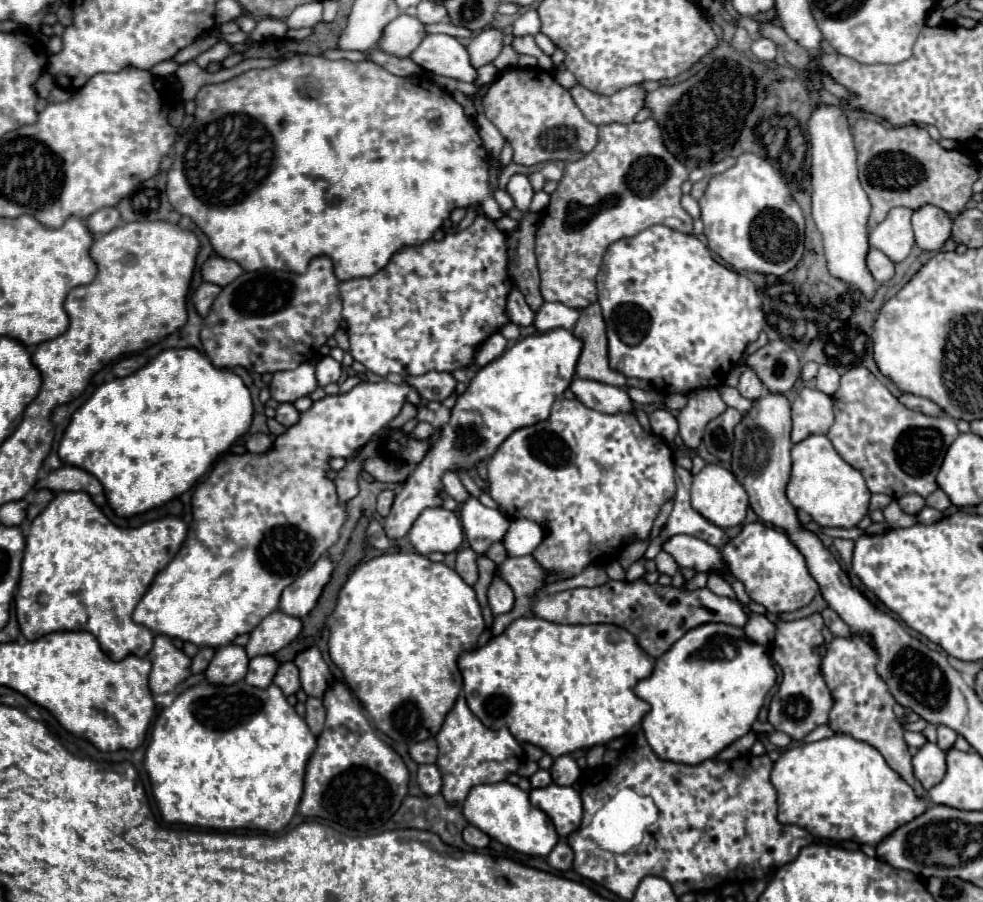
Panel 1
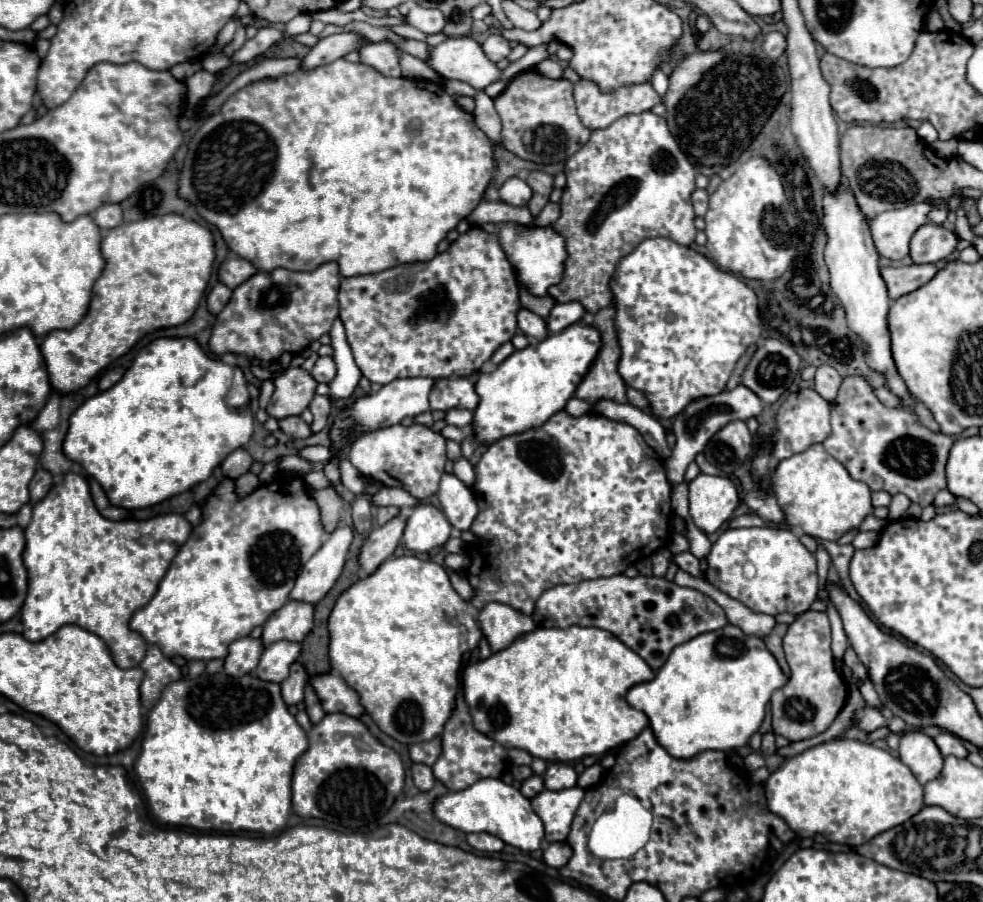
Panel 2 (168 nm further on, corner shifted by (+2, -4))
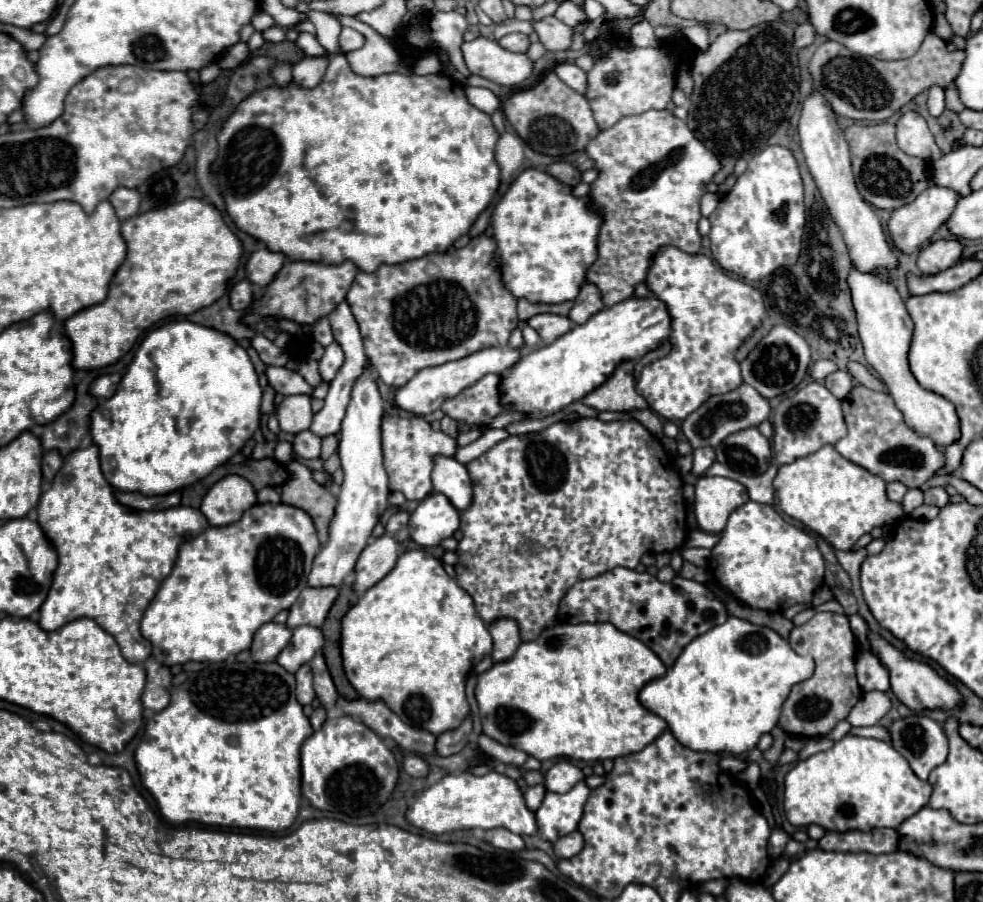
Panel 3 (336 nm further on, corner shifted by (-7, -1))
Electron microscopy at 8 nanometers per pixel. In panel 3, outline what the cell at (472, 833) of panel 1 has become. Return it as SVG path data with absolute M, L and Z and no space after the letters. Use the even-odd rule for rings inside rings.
M489 829L489 831L485 831L483 841L487 841L493 847L505 849L505 851L521 851L525 847L521 835L515 835L507 829Z

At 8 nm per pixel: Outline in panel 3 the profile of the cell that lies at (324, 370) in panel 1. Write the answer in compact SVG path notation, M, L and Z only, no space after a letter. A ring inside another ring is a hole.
M331 343L329 347L325 347L325 353L319 361L319 373L323 381L331 381L341 365L343 365L343 349L337 343Z

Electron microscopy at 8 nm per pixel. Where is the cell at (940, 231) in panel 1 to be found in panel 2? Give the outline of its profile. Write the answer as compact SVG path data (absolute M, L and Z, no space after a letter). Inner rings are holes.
M924 224L910 240L910 256L914 264L934 264L948 258L956 250L956 244L954 232L938 224Z

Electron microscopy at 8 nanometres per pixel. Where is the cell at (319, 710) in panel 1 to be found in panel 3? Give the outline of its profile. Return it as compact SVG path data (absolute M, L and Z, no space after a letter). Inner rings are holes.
M317 653L313 659L311 659L311 669L313 669L313 689L317 693L317 699L321 701L321 705L325 709L333 709L335 707L335 701L337 701L337 689L333 685L333 679L327 671L327 665L325 665L325 659L321 653Z

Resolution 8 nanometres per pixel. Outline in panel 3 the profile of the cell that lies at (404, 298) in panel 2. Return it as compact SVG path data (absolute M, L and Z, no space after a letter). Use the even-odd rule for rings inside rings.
M479 235L455 253L435 253L399 265L381 265L373 273L357 273L351 285L351 311L357 319L365 355L379 371L383 383L391 387L405 385L419 369L443 365L467 357L479 349L505 347L511 331L517 329L517 297L505 287L501 269L491 265L497 253L493 237Z

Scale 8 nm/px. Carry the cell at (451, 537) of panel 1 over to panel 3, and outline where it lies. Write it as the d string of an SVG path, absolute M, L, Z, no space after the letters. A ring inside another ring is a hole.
M441 493L427 495L411 513L409 535L421 547L435 547L461 525L459 511Z

